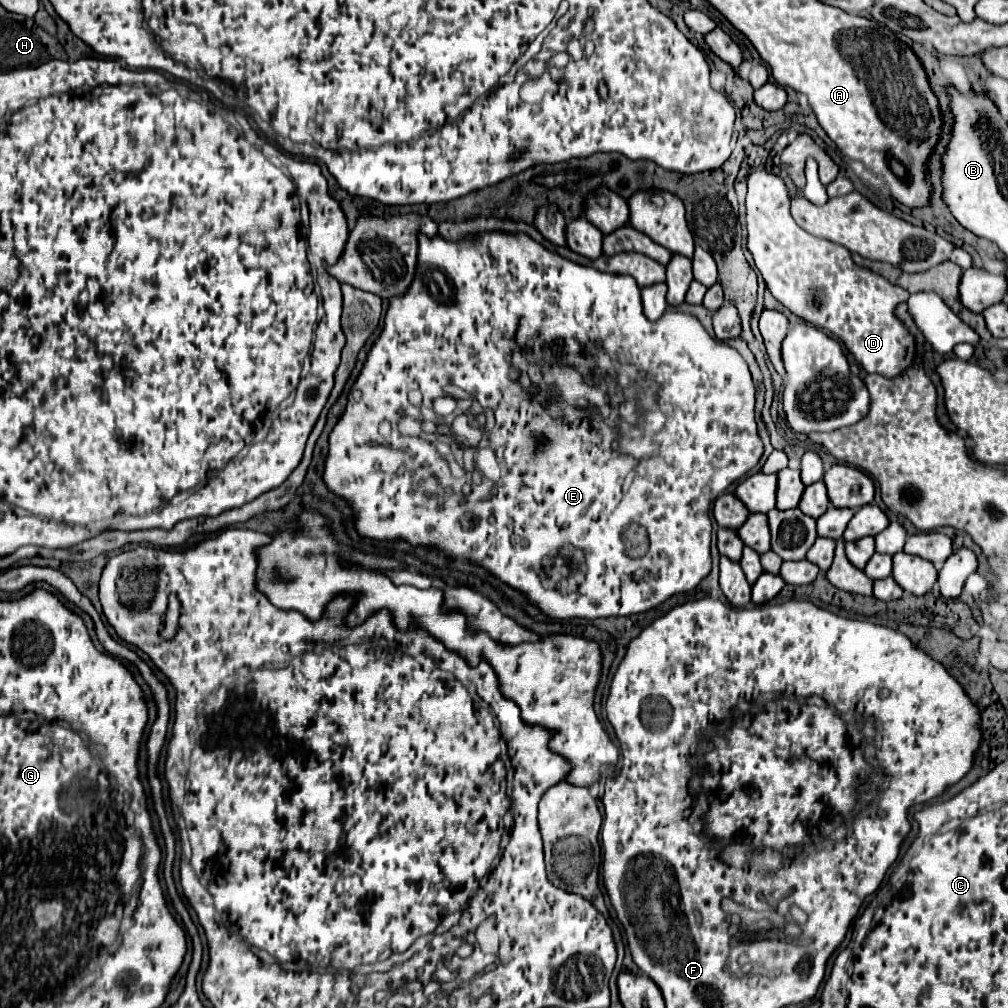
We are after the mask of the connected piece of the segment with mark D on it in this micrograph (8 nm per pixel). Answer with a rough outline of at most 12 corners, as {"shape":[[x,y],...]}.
{"shape":[[748,176],[748,250],[770,294],[892,378],[908,292],[794,224],[780,176]]}

